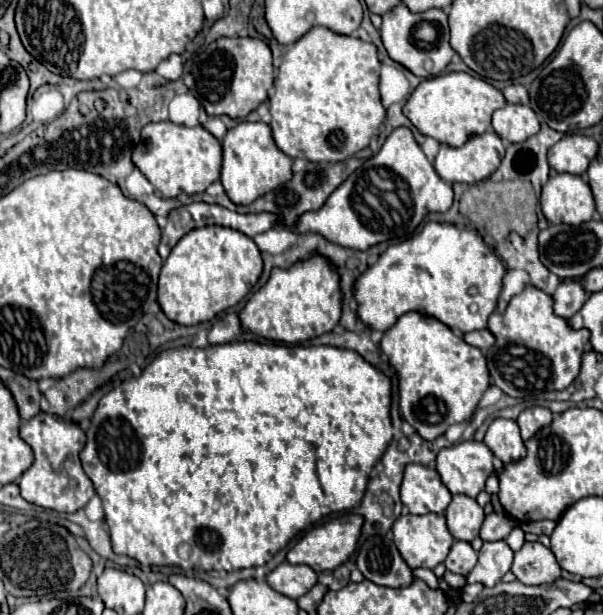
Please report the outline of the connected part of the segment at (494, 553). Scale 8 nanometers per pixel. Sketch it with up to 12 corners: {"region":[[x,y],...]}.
{"region":[[485,541],[465,583],[493,587],[511,569],[505,541]]}

